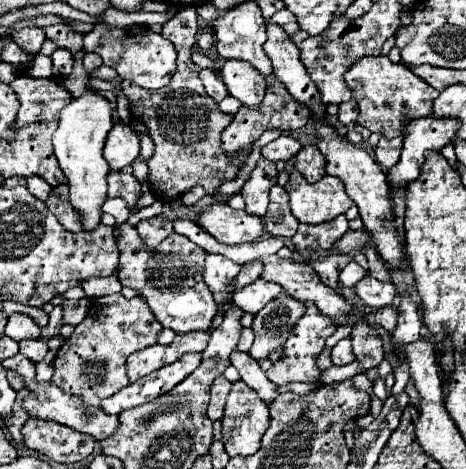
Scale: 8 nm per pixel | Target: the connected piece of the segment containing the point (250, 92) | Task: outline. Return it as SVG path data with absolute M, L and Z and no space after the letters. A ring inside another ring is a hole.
M227 60L221 68L221 74L229 94L237 98L241 104L257 106L263 100L267 80L259 72L253 72L249 64L241 60Z

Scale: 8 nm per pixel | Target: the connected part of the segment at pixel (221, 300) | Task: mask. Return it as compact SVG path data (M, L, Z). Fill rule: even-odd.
M207 254L203 278L205 278L205 284L209 286L209 290L215 296L219 312L223 310L225 302L229 300L229 294L233 290L233 280L237 278L237 272L241 272L239 264L227 260L225 256L219 256L219 254Z

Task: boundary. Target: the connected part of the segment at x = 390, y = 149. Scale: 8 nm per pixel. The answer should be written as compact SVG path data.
M381 136L379 144L375 146L375 160L383 166L383 168L391 168L397 164L399 156L401 156L401 146L403 146L403 136L391 138L387 140L385 136Z

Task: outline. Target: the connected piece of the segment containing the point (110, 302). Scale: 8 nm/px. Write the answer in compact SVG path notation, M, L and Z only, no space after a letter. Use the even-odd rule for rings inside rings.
M121 294L101 296L95 300L93 312L95 316L87 316L85 322L75 326L71 338L67 338L59 348L53 362L55 374L51 382L69 394L81 396L87 404L99 406L103 398L113 396L129 384L125 374L127 356L147 346L153 346L157 334L163 328L153 318L147 302L141 296L135 296L131 300L123 298Z

